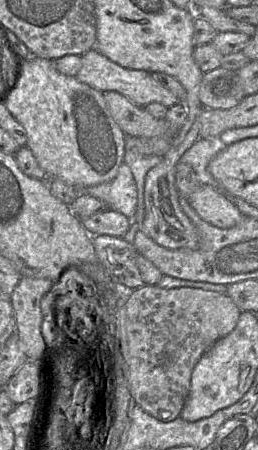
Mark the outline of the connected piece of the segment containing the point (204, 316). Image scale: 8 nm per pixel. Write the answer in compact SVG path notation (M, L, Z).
M144 284L129 291L126 302L116 312L116 339L126 363L126 380L135 403L161 422L179 417L190 390L191 373L200 357L236 326L241 310L227 295L197 288L164 289Z

